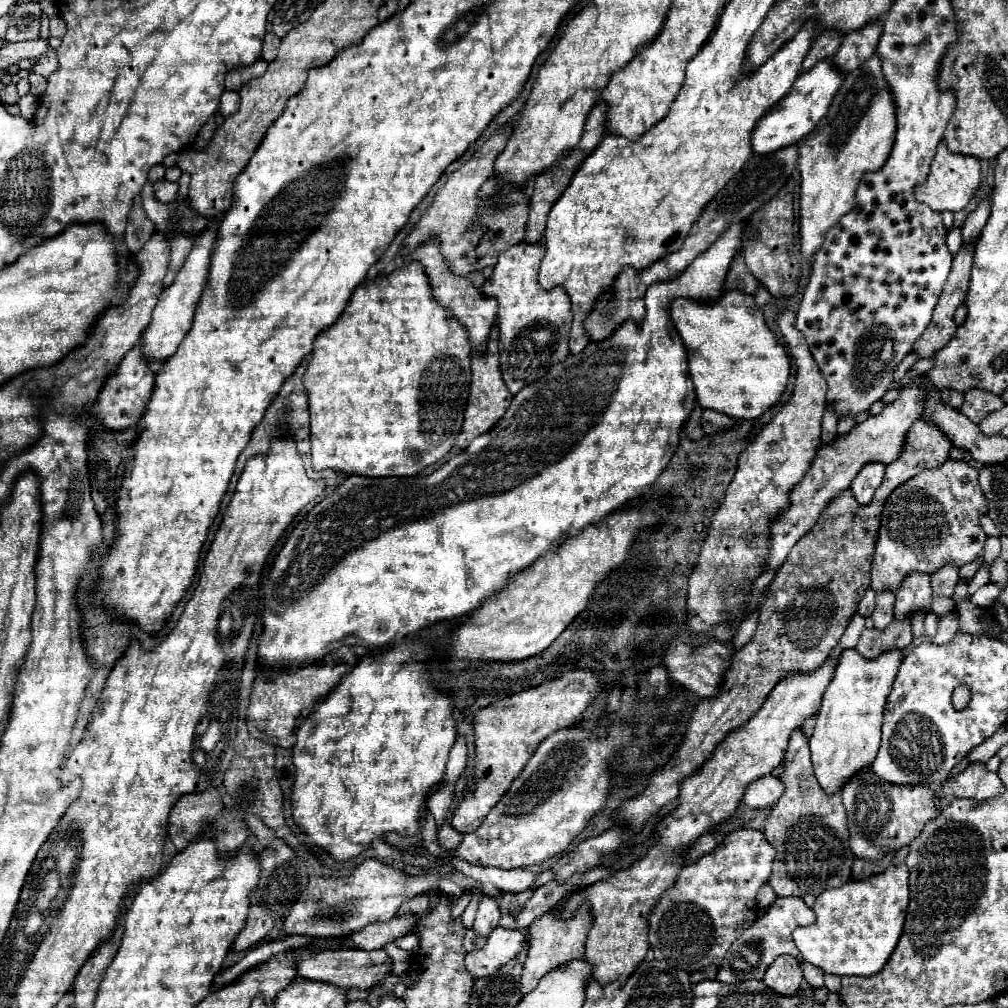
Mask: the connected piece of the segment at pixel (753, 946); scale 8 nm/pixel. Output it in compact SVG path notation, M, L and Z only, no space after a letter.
M777 898L773 906L769 908L769 912L763 918L755 920L755 924L733 942L733 946L725 954L725 960L717 972L717 980L725 984L737 984L737 982L753 980L753 978L761 980L765 970L773 964L777 956L781 954L799 956L795 944L791 944L791 932L797 926L809 926L813 922L815 922L815 914L809 906L805 906L801 898Z

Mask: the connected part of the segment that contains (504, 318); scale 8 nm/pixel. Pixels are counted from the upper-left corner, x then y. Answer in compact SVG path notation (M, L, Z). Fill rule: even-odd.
M543 242L539 244L517 244L509 246L509 250L499 254L499 260L495 264L493 276L485 282L483 294L493 296L499 302L497 312L497 328L499 328L499 360L501 360L501 374L511 394L517 394L517 390L537 382L537 378L545 376L545 372L557 364L563 362L569 354L567 342L569 342L569 330L571 330L571 300L563 288L543 290L539 288L537 274L539 274L539 262L545 254Z

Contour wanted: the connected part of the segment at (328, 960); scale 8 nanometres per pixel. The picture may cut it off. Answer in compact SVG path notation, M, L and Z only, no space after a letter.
M323 950L317 954L309 954L307 958L299 958L297 970L301 978L305 980L317 980L317 982L333 982L335 986L345 986L345 988L359 988L359 990L369 990L377 984L381 984L391 972L393 972L393 962L387 956L385 950Z

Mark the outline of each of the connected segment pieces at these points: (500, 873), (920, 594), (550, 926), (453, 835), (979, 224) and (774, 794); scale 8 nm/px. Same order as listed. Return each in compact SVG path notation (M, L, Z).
M461 858L451 860L459 872L465 876L485 884L485 886L495 886L497 890L503 892L525 892L535 886L535 874L531 870L501 870L501 868L483 868L483 866L471 866L469 862Z
M911 574L903 580L897 600L895 600L895 616L911 618L915 612L931 612L931 580L927 574Z
M583 904L571 920L557 920L557 918L553 918L553 914L543 914L529 926L529 930L527 930L529 950L527 950L527 960L525 960L523 974L521 974L521 996L529 994L533 988L537 988L537 982L547 974L547 970L555 970L573 960L583 960L585 938L587 938L587 932L591 930L591 922L593 922L593 918L589 918L589 910Z
M445 822L437 832L437 840L445 850L455 850L461 844L461 834L457 830L453 830L449 822Z
M985 198L983 202L979 202L979 206L969 214L969 218L965 220L963 228L961 228L961 236L963 236L963 246L969 246L973 244L973 240L979 238L987 218L989 218L989 208L991 208L991 202L989 198Z
M767 774L747 786L743 802L749 808L769 808L777 802L777 798L781 798L781 794L783 794L781 780L773 774Z

